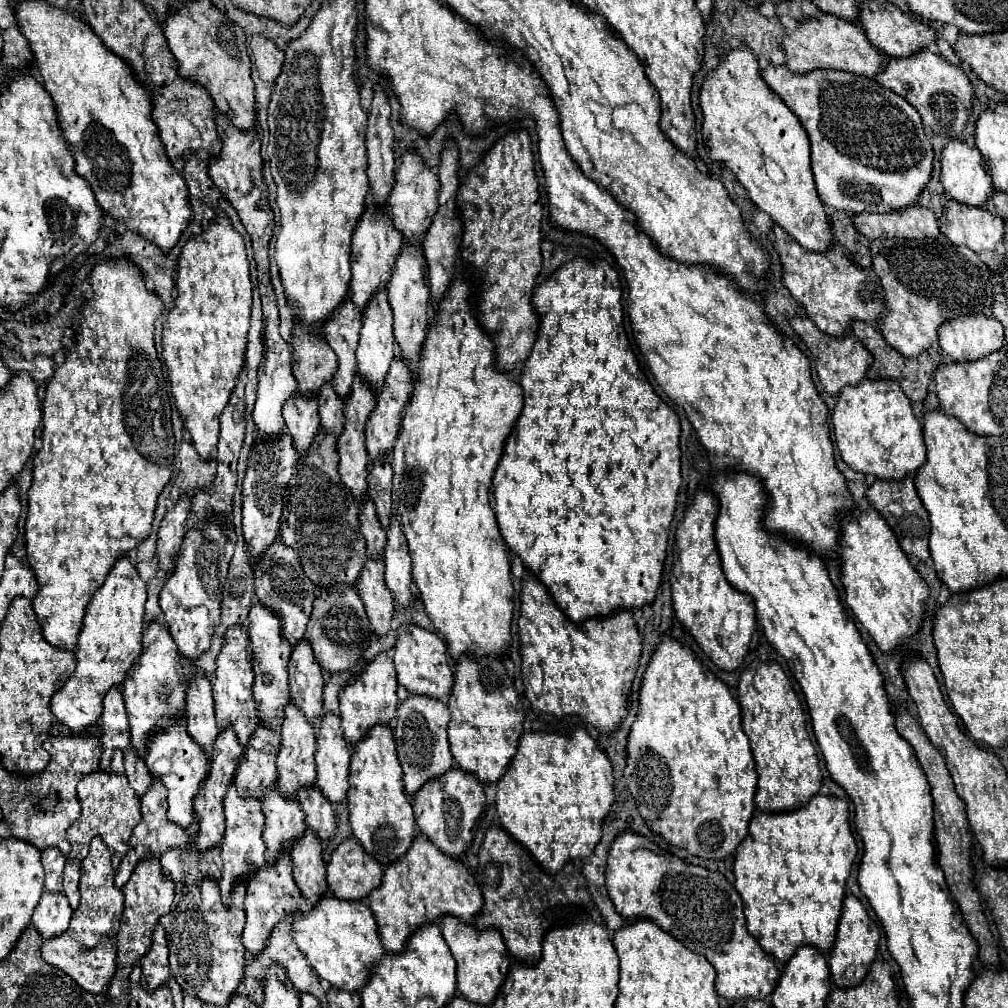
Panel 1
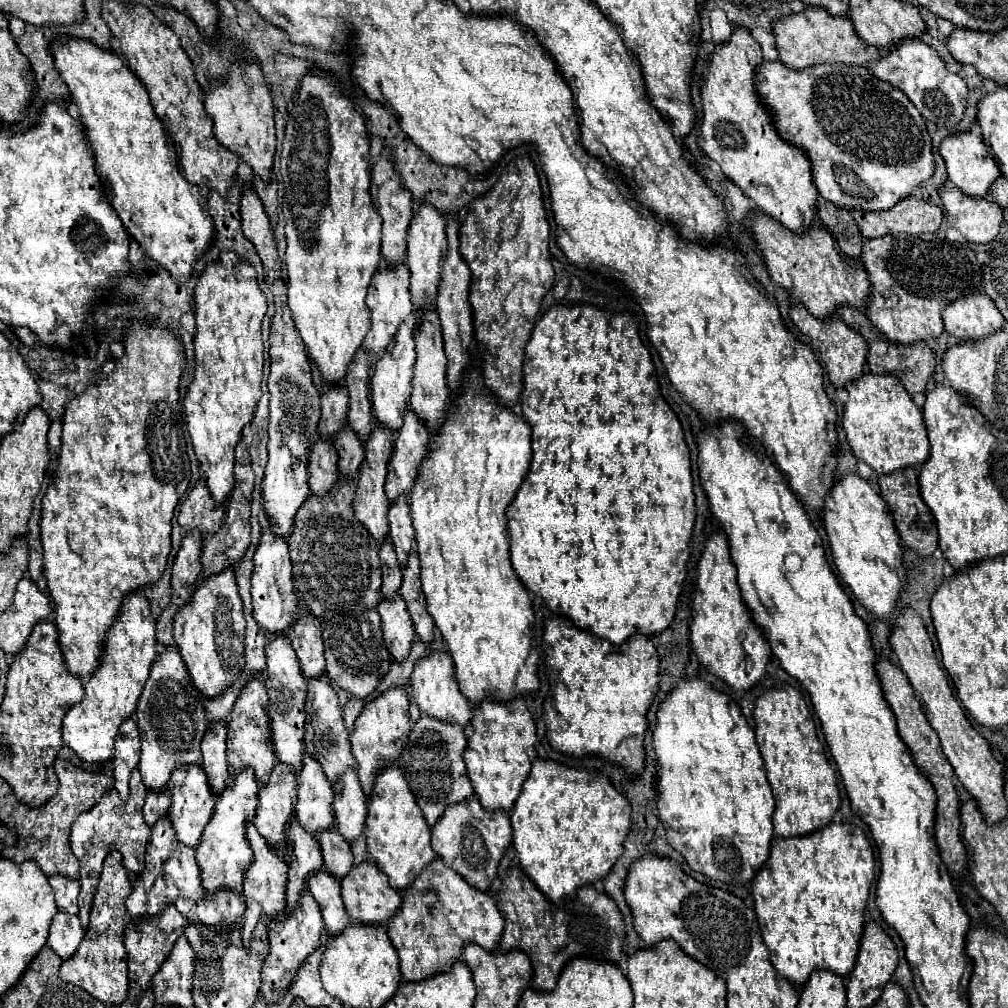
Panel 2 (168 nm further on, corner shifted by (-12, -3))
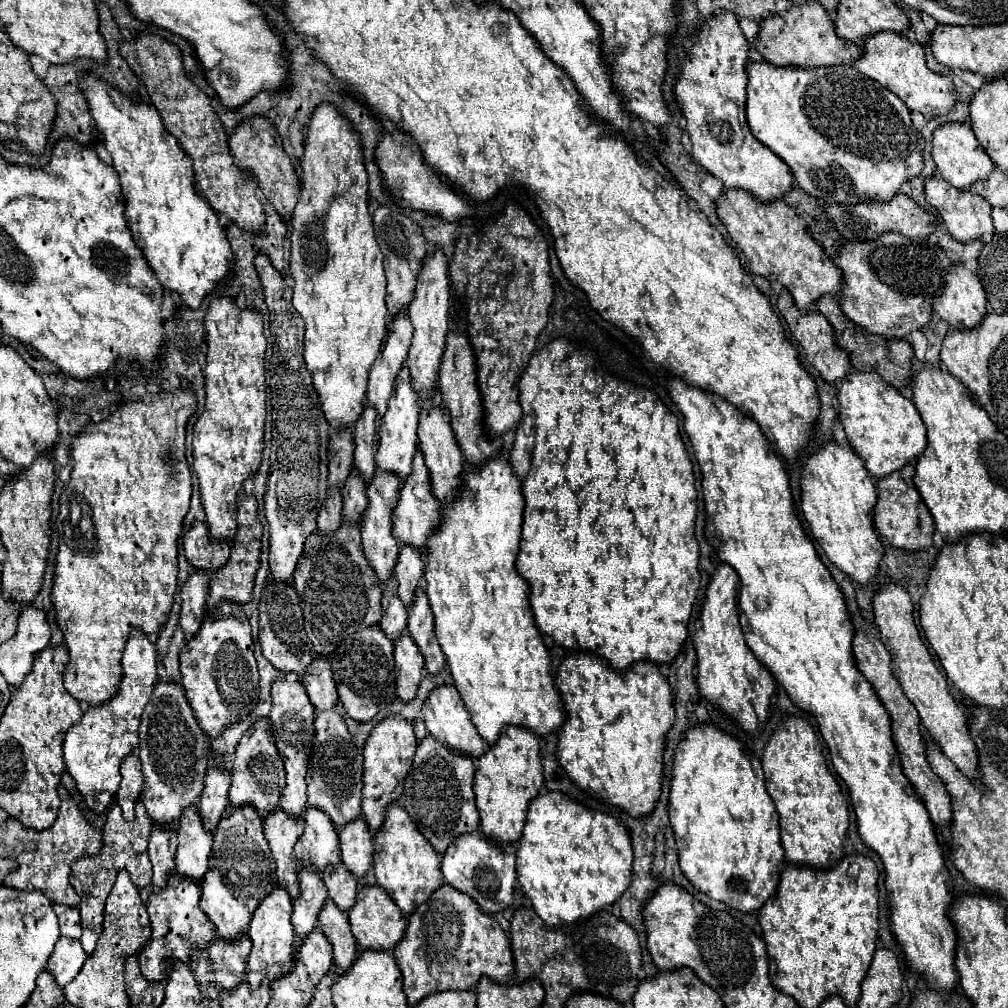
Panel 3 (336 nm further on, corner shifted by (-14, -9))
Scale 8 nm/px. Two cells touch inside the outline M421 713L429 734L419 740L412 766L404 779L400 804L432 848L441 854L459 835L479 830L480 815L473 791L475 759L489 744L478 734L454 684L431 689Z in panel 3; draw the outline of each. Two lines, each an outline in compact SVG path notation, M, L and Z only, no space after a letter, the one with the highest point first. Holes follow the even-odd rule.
M454 684L438 685L431 689L421 707L421 713L428 733L436 741L446 744L446 747L452 748L463 755L469 755L473 759L480 757L484 750L488 748L489 744L478 734L478 730L471 721L470 713L468 713L465 703L462 702Z
M431 734L419 740L412 766L404 779L403 796L400 798L400 804L404 806L404 810L412 817L420 833L424 835L424 838L428 839L432 848L438 854L444 853L448 845L455 843L459 835L479 830L480 815L473 791L476 768L475 759L446 747L446 744L436 741Z

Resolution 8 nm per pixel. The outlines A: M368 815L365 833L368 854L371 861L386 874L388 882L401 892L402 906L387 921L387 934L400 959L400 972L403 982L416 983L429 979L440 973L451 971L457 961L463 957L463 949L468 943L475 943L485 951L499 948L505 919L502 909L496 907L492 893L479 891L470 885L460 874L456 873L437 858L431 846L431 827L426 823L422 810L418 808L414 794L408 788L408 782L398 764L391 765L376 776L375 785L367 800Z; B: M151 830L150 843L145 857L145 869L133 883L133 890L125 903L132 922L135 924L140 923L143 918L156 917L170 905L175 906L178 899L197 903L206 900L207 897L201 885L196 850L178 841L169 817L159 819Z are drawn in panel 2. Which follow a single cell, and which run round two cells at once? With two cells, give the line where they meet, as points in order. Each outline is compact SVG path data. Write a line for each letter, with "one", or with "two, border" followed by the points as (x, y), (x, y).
A: two, border (436, 858), (417, 875), (401, 892)
B: one

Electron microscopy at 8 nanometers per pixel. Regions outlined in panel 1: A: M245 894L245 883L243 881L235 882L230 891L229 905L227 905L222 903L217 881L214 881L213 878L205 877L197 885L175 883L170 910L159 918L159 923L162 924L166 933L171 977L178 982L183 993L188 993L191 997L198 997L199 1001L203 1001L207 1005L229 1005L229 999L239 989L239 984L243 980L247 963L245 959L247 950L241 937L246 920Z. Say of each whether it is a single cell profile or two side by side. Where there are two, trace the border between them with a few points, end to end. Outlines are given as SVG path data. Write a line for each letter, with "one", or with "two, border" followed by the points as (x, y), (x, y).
A: one

